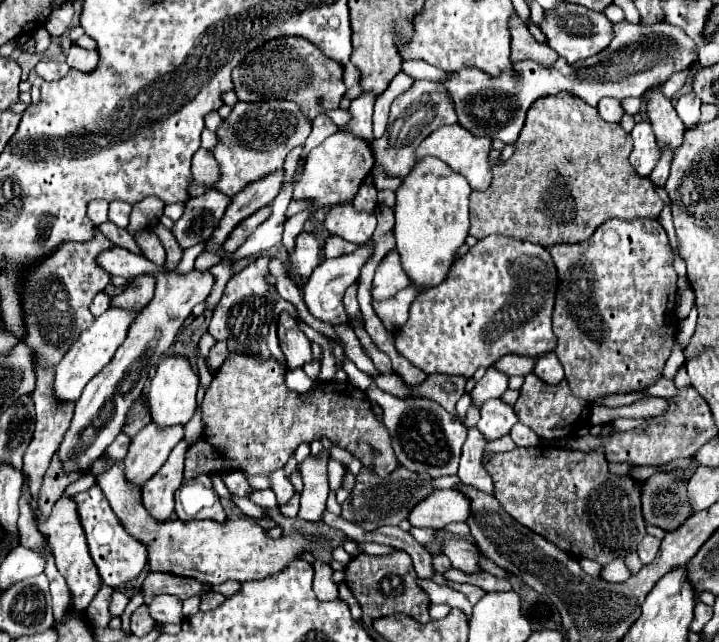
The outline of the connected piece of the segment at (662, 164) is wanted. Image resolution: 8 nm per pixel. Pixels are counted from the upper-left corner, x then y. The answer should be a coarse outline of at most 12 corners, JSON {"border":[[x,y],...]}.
{"border":[[671,152],[663,158],[651,172],[651,182],[663,186],[669,176]]}

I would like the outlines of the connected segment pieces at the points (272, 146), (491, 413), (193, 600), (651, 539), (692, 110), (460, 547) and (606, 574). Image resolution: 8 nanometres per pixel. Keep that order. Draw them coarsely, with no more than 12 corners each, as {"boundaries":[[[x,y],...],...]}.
{"boundaries":[[[239,102],[217,132],[215,188],[283,168],[311,122],[293,102]],[[501,398],[481,406],[477,428],[489,440],[509,434],[517,416]],[[201,596],[183,601],[185,617],[196,614],[200,608]],[[649,534],[639,542],[643,564],[653,562],[661,540]],[[695,92],[683,94],[675,106],[685,128],[701,118],[701,100]],[[443,542],[443,554],[463,572],[481,572],[475,542]],[[623,558],[603,566],[601,578],[607,582],[625,582],[631,570]]]}

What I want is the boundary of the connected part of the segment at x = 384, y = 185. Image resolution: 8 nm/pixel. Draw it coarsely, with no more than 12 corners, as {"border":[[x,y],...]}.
{"border":[[373,170],[371,176],[379,190],[397,190],[403,180],[387,178],[383,172]]}

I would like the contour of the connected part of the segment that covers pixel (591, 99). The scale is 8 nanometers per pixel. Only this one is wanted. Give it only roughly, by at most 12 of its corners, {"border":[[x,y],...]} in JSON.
{"border":[[615,24],[607,50],[453,72],[459,122],[511,144],[541,96],[643,96],[697,62],[673,24]]}

